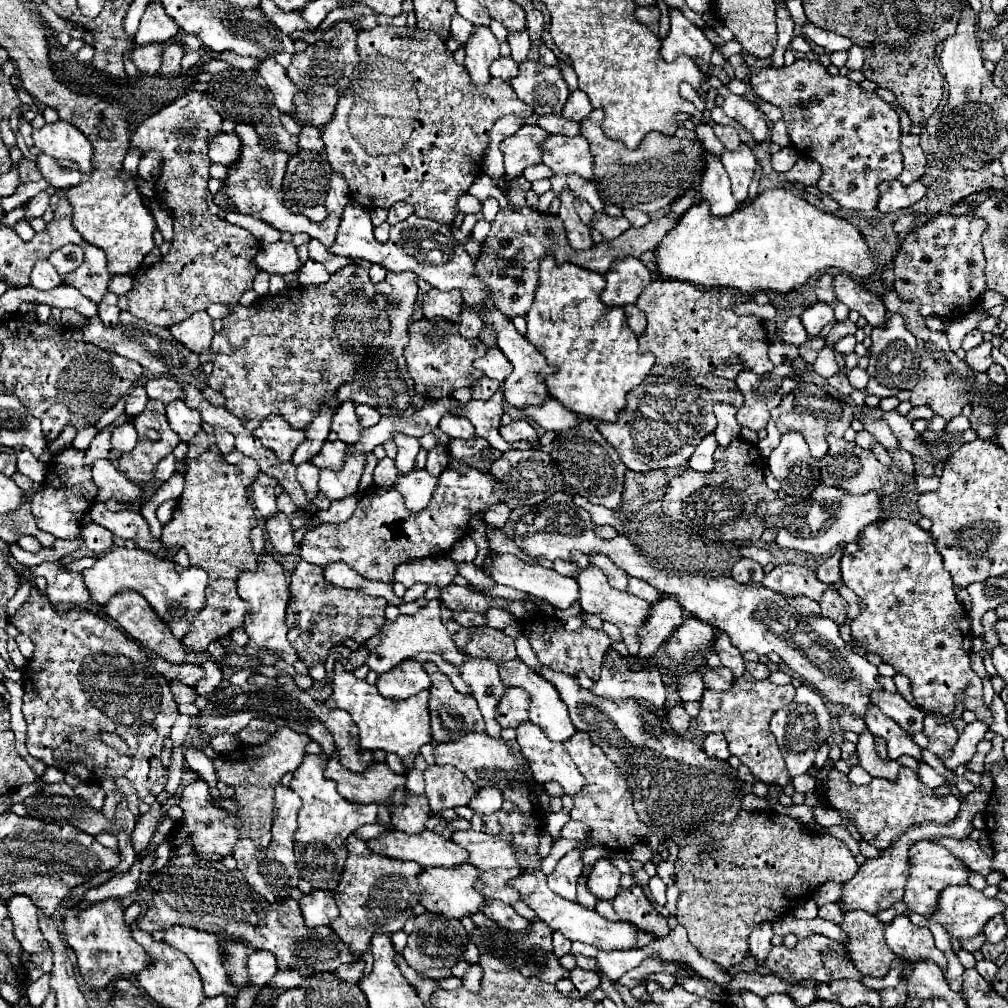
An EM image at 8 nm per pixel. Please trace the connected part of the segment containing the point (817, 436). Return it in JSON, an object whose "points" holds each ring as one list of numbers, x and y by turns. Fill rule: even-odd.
{"points":[[802,382,790,394,784,396,784,400,782,400,780,406,776,406,772,410,772,420,774,420,776,428,782,434,786,434,790,430,800,432,804,436,806,444,810,446,810,454,814,458,824,458,828,454,826,436,834,434,834,436,842,438,844,432,846,432,846,428,854,420,854,412,852,412,852,406,846,400,830,396,822,386,812,384,812,382]]}

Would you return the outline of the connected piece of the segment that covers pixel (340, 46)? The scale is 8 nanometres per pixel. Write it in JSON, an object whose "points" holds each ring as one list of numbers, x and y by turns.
{"points":[[340,20,336,22,324,36,322,40,310,44,306,48,306,52,294,54,292,64,288,66,286,74,290,76,290,80,294,80,294,84,298,86,298,96,296,96,296,110,298,116,302,116,304,120,310,120,314,126,324,126,332,114,334,114,334,106,336,100,340,98,340,94,348,88,350,82,350,74,354,70,354,66,358,64,358,52,356,52,356,30,350,22]]}

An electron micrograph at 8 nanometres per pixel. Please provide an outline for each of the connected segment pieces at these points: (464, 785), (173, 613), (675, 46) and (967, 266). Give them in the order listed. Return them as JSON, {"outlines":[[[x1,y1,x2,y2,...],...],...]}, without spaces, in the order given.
{"outlines":[[[428,766,424,780,426,798,432,812,466,806,476,794,474,784,454,766]],[[112,548,104,556,96,560,96,564,88,570,82,572,86,588,92,594,92,600,104,606,112,596,120,592,138,592,142,594,150,606,156,610,158,616,170,626,172,634,182,638,188,630,188,624,192,622,194,614,204,606,206,596,206,584,208,584,208,574,206,570,198,566,190,566,184,572,176,572,176,564,170,560,162,560,146,550,140,548]],[[672,8,670,32,666,38,662,38,660,56,666,62,674,62,682,54,690,58,710,60,712,50,714,44,704,36,704,32,698,26,694,26,678,8]],[[940,214,928,224,912,230,894,258,894,290,900,300,920,300,922,316,938,314,944,318,958,318,970,312,986,290,984,254,980,246,984,230,986,220,972,214]]]}

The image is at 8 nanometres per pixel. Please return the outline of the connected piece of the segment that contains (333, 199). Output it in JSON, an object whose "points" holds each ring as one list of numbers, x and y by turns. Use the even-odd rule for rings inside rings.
{"points":[[332,172,330,188,328,188,328,198,326,198,328,212,336,212,338,216,342,216,344,206,350,202,348,196,350,196,350,190,346,186,346,178,338,176,338,172]]}

